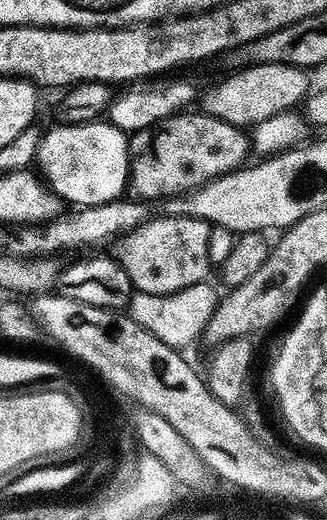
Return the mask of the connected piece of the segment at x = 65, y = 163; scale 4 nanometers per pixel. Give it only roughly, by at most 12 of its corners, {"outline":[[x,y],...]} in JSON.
{"outline":[[98,119],[44,134],[40,172],[73,207],[122,200],[131,141]]}

